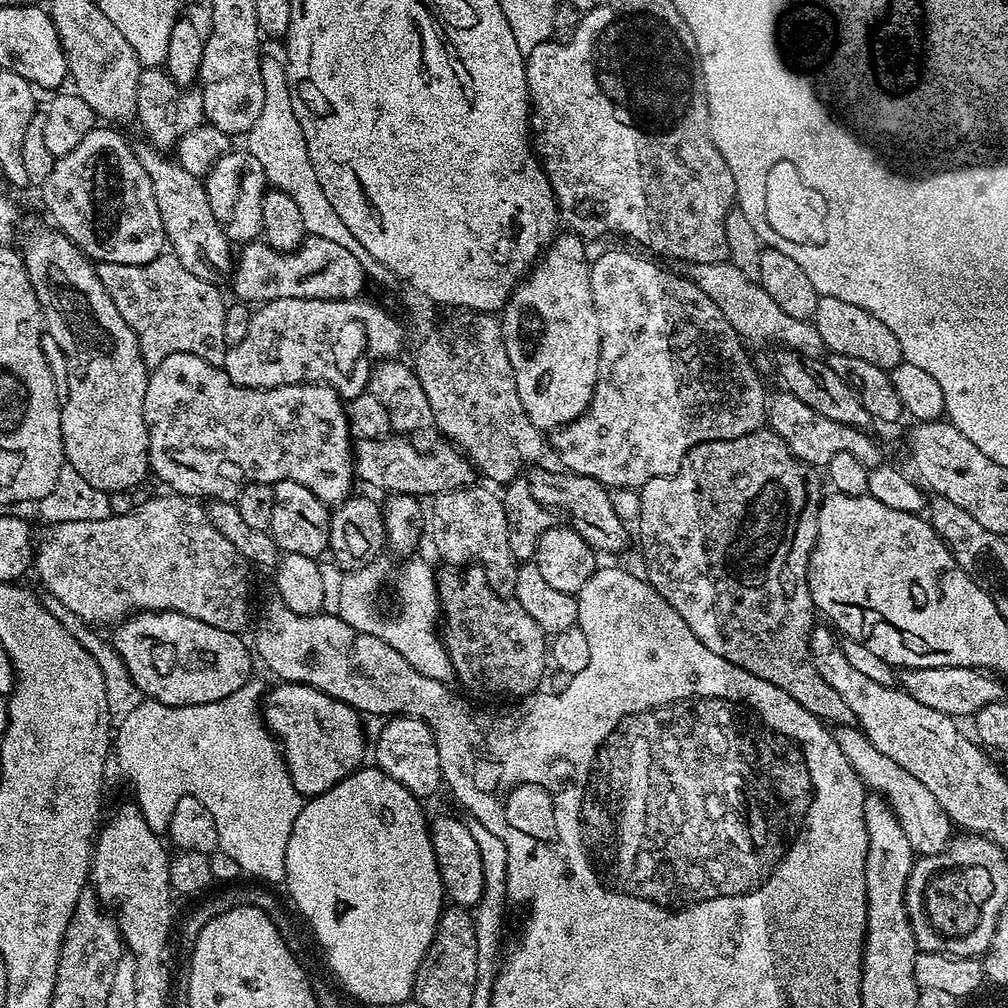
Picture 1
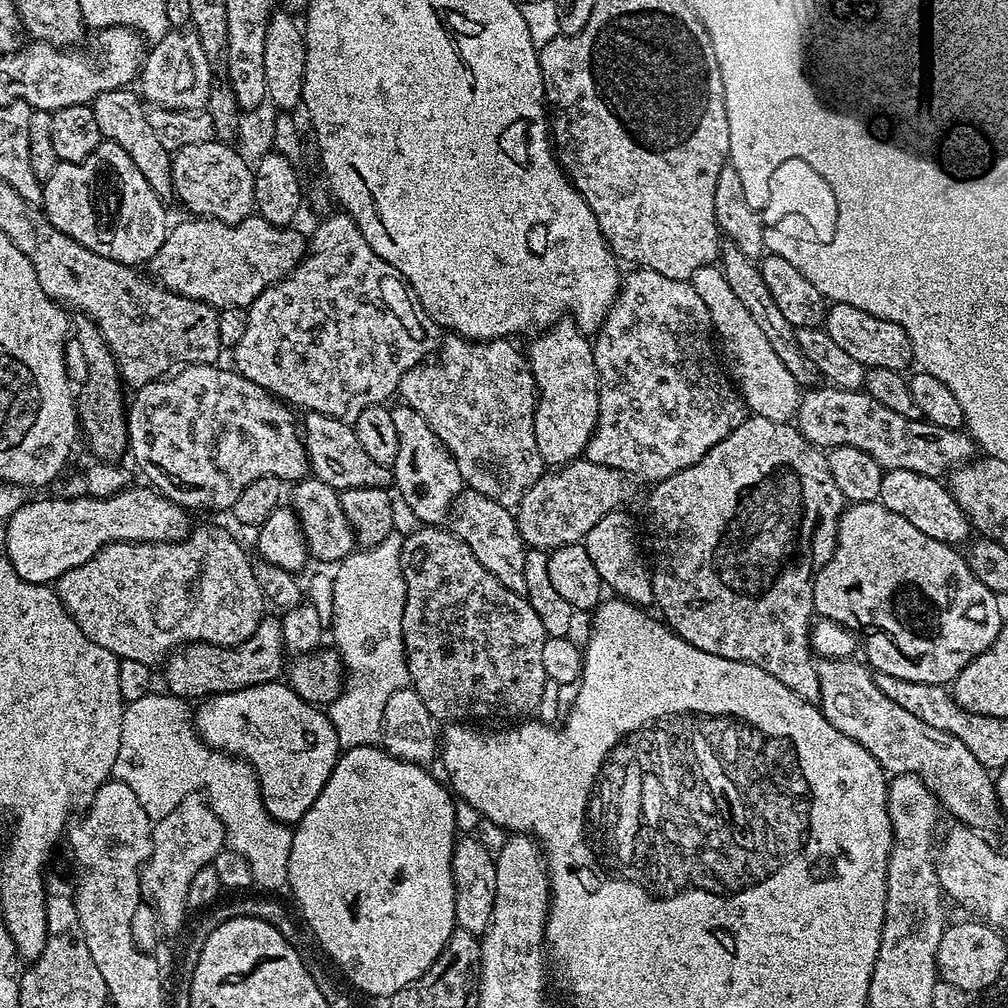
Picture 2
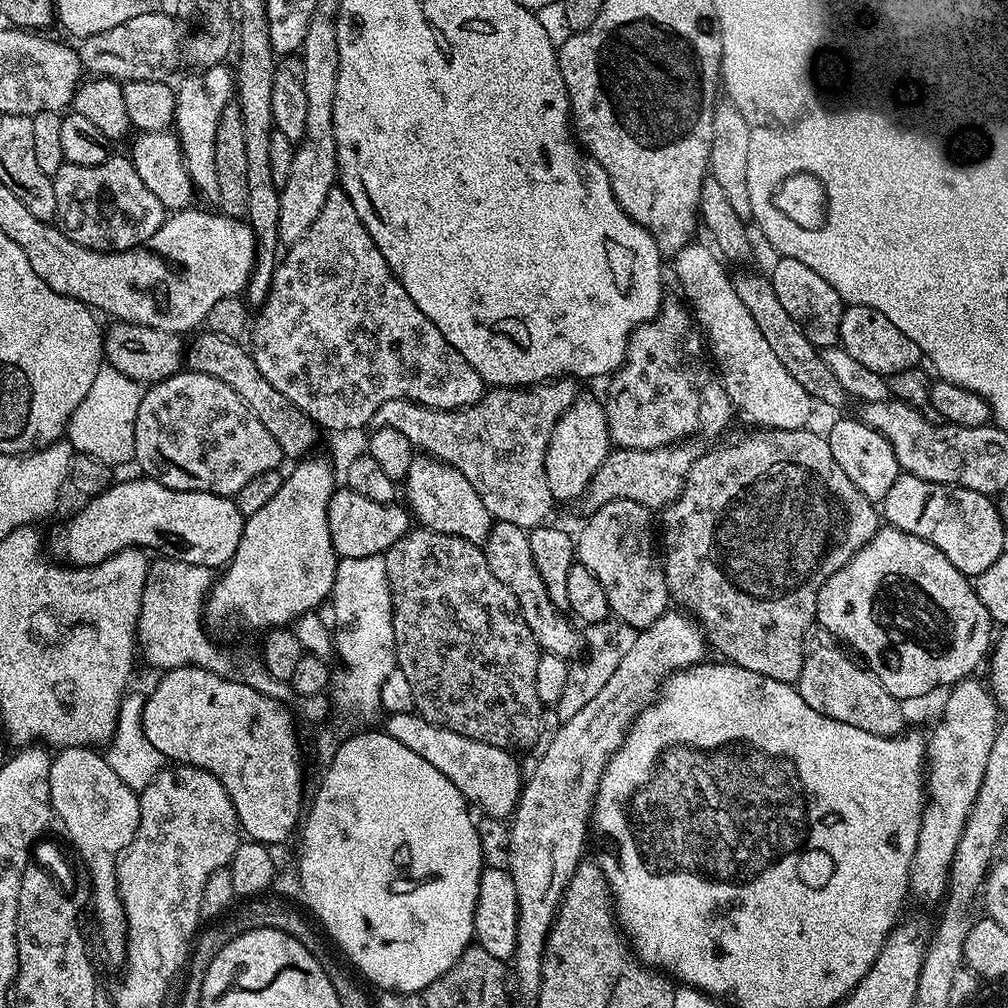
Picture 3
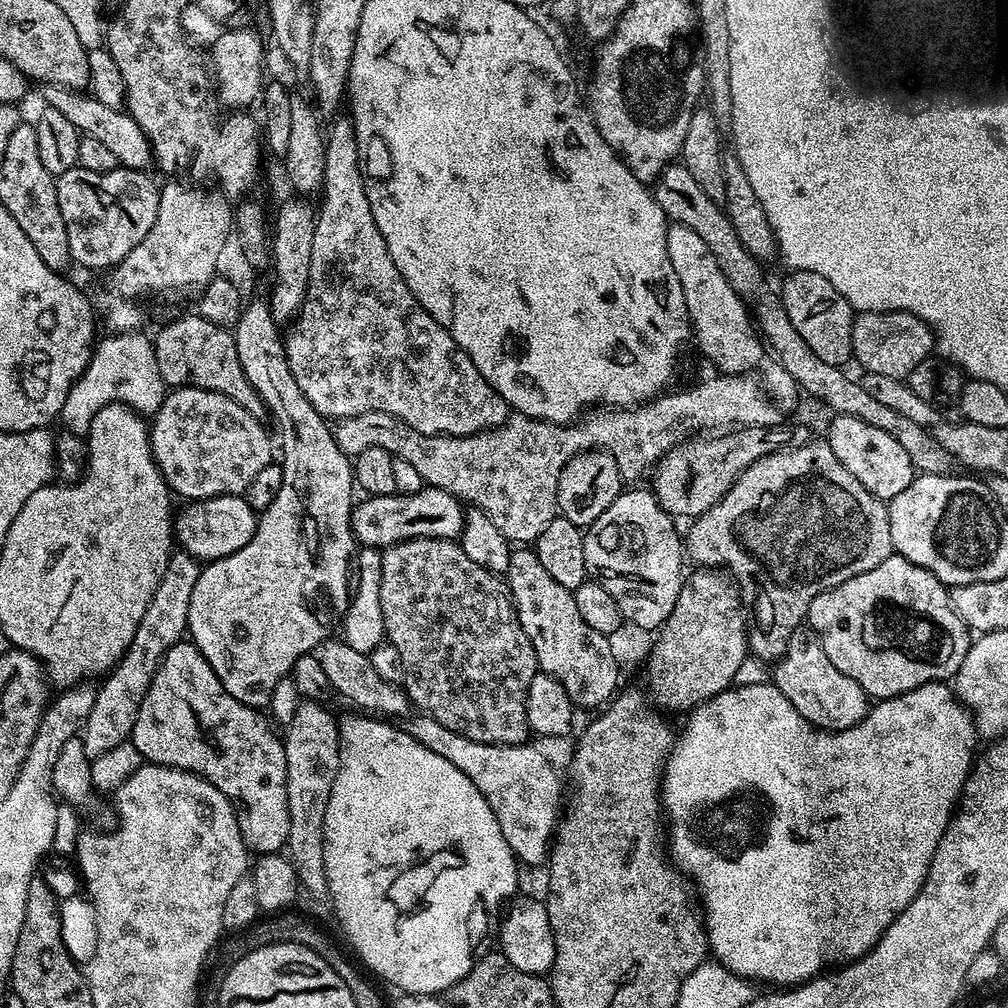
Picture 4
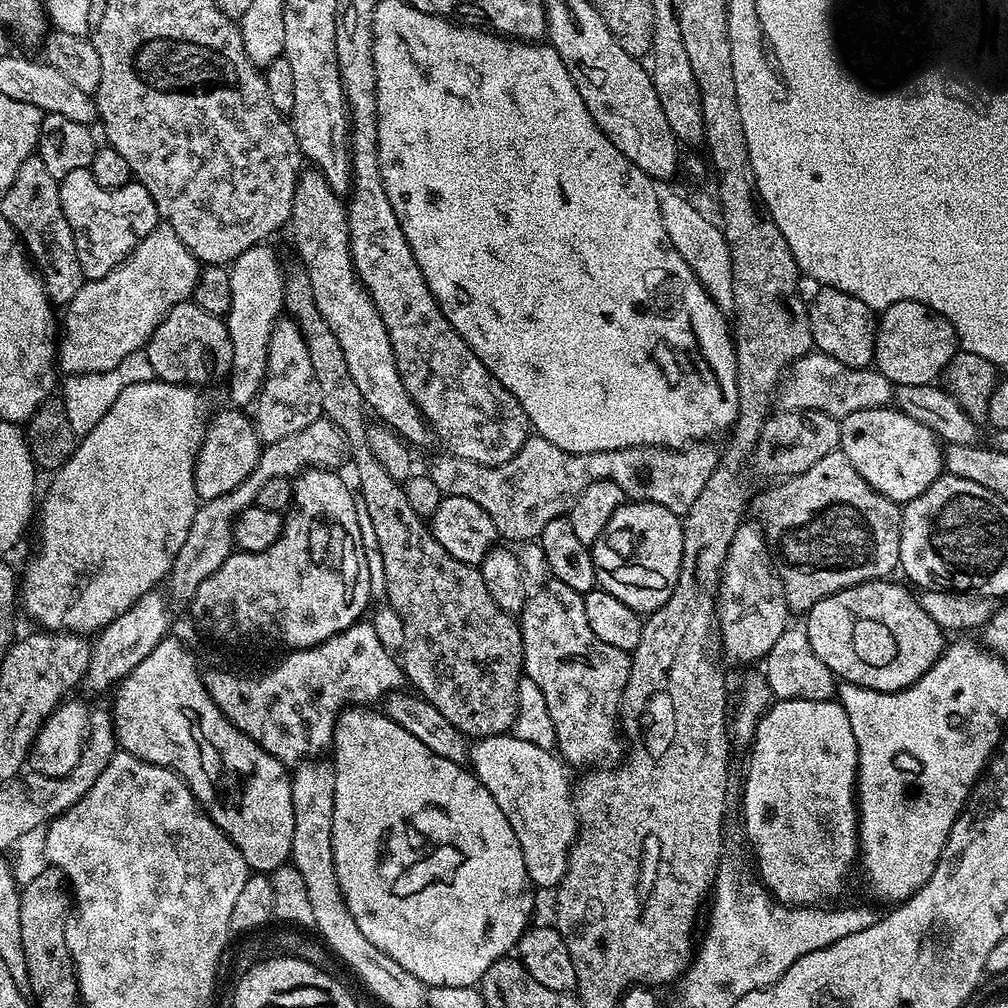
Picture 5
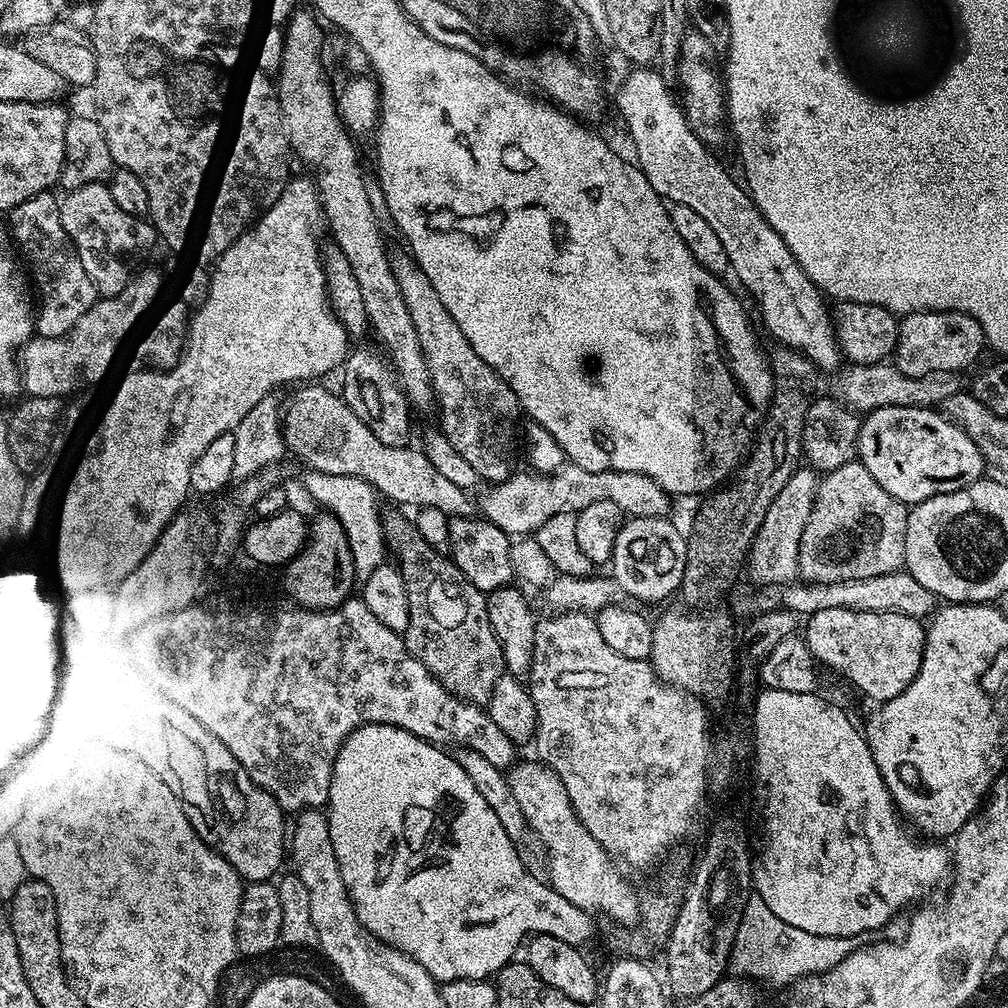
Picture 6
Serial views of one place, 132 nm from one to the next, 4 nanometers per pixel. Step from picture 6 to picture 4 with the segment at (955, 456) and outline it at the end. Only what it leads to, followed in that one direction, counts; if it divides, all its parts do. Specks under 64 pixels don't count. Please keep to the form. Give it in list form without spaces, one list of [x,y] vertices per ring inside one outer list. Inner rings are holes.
[[[833,415],[831,419],[826,435],[830,450],[834,450],[838,462],[842,462],[842,466],[846,466],[846,470],[850,470],[850,474],[854,474],[854,478],[858,478],[858,482],[870,490],[870,494],[887,502],[910,486],[914,475],[910,454],[906,454],[906,449],[895,438],[878,430],[878,426],[869,426],[858,418]]]

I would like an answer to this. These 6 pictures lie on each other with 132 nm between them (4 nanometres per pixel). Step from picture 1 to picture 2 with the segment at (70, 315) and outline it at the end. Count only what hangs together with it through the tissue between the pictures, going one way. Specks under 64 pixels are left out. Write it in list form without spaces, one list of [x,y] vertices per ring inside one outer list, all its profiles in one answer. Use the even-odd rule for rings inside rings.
[[[80,318],[77,324],[75,321],[64,344],[64,361],[68,367],[69,377],[78,385],[76,418],[83,443],[84,440],[88,443],[88,448],[97,461],[119,461],[121,459],[119,456],[128,452],[125,389],[122,387],[116,359],[110,354],[94,321],[87,318]]]

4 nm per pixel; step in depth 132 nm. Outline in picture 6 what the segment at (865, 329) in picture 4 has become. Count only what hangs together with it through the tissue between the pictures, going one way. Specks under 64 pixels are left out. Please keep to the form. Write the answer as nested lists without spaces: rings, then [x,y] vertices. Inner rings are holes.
[[[910,312],[900,320],[900,333],[894,353],[894,363],[902,374],[910,378],[922,378],[942,374],[943,372],[963,373],[963,368],[968,368],[980,355],[986,352],[986,341],[982,326],[972,316],[965,312]]]

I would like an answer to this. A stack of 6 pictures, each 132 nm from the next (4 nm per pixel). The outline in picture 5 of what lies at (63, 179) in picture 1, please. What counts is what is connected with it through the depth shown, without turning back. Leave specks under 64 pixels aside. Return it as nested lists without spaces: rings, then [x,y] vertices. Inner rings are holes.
[[[88,168],[70,170],[70,174],[66,174],[66,178],[60,181],[60,197],[62,214],[66,214],[66,222],[70,222],[70,234],[74,238],[78,262],[89,280],[97,280],[110,274],[110,270],[117,268],[139,246],[142,238],[146,238],[146,234],[150,234],[150,230],[154,230],[161,223],[158,210],[154,206],[154,198],[150,198],[146,186],[133,182],[121,188],[103,188],[98,186],[98,182],[94,182]]]

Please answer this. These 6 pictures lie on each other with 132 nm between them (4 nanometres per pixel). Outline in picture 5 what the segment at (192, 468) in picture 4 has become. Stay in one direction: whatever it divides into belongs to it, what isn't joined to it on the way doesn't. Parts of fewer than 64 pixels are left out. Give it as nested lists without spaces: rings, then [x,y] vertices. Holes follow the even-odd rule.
[[[243,411],[220,412],[209,419],[204,430],[196,465],[194,466],[194,486],[197,497],[201,501],[218,498],[218,494],[226,494],[234,490],[254,470],[260,457],[262,441],[256,432],[256,425],[251,419],[243,416]]]

